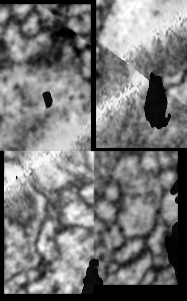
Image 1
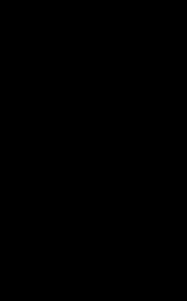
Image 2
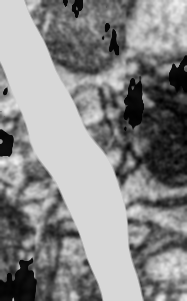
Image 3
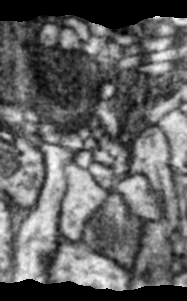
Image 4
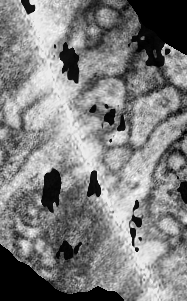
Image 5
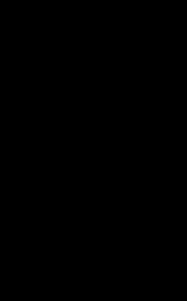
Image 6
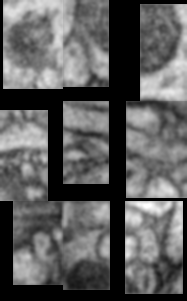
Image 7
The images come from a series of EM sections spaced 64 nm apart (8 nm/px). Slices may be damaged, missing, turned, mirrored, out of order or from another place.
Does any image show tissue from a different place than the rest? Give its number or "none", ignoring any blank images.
1

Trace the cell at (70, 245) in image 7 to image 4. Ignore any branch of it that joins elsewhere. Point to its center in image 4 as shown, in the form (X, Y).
(18, 170)

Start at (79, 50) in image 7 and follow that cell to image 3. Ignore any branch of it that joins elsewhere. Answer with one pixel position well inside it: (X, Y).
(87, 107)

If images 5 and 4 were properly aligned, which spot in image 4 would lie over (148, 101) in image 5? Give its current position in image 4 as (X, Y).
(92, 208)

